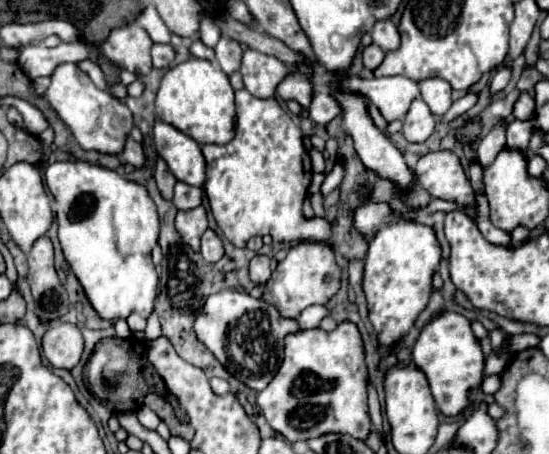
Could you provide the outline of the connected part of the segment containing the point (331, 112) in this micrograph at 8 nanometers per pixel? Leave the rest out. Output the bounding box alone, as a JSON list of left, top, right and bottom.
[309,90,341,124]

